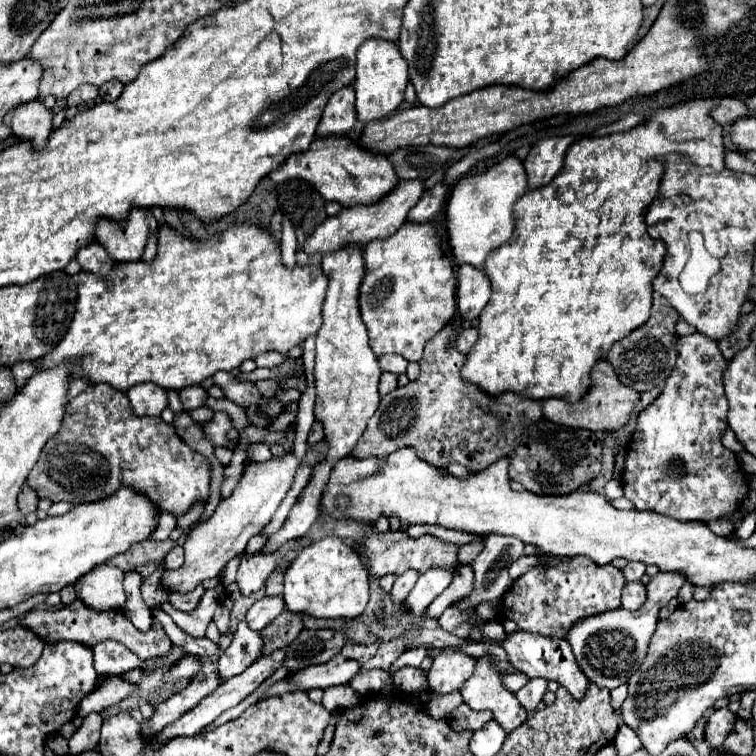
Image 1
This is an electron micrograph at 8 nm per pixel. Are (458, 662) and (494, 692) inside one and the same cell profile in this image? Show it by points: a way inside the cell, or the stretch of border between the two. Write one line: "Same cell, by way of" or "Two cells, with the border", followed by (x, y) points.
Two cells, with the border (460, 690), (465, 681), (473, 674), (477, 660)

